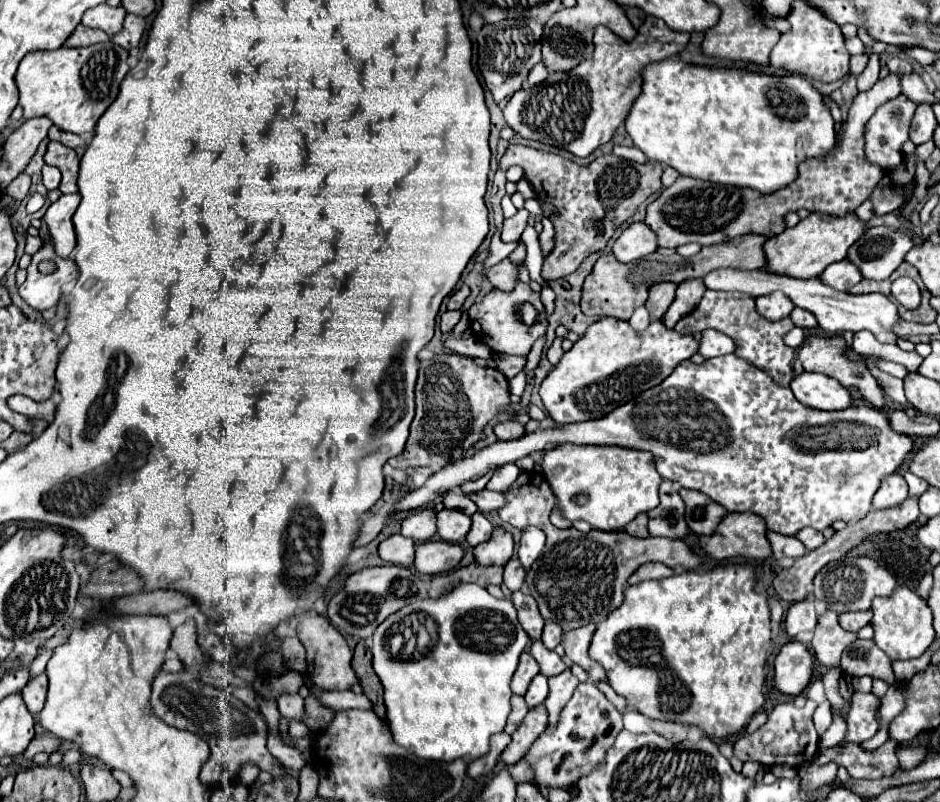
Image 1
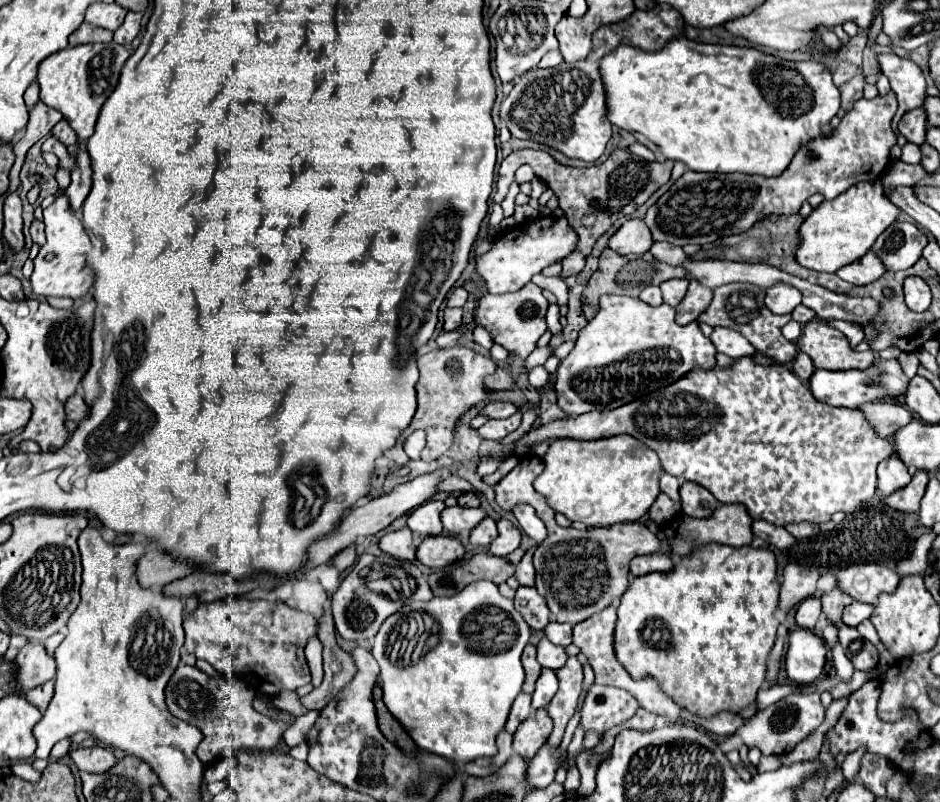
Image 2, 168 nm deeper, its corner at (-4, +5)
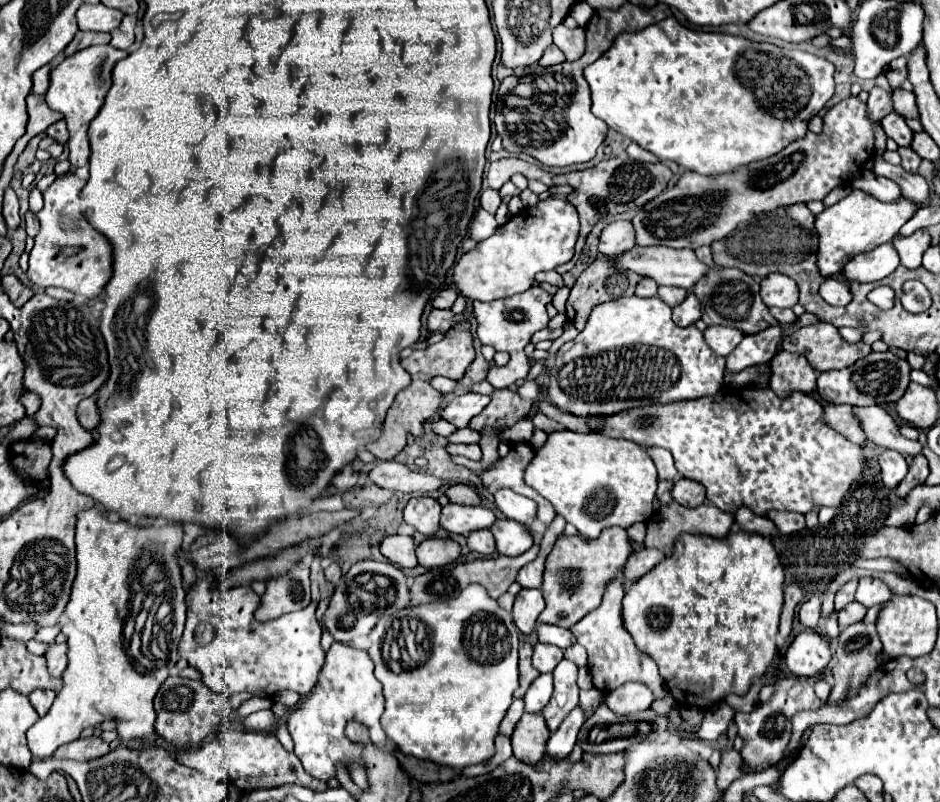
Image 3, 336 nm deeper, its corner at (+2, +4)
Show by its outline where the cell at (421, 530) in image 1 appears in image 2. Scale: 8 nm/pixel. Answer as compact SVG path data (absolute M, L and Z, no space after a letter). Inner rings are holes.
M437 500L425 502L423 506L417 506L409 514L407 526L417 536L437 536L437 534L443 532L443 526L441 526L443 508L445 508L443 502L437 502Z

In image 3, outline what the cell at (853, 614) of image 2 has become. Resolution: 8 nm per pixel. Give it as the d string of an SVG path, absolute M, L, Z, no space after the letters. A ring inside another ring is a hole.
M853 601L853 603L849 603L847 607L843 607L843 609L837 613L837 615L839 615L839 625L849 627L849 625L853 625L853 623L857 623L857 621L863 621L865 613L867 613L867 609L865 609L861 603Z

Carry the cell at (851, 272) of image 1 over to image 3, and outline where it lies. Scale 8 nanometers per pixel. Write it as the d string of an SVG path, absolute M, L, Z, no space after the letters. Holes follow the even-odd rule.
M883 243L869 253L855 255L845 265L845 279L861 283L877 283L883 277L887 277L893 269L897 269L899 263L901 261L893 243Z

